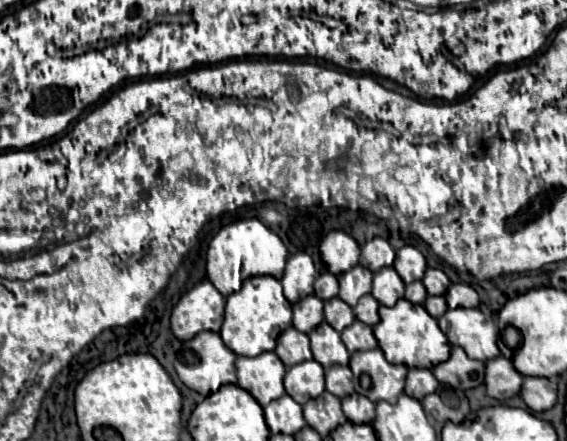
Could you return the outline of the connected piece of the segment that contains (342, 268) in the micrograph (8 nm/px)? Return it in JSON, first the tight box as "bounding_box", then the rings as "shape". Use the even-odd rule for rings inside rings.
{"bounding_box":[320,230,360,276],"shape":[[[334,230],[324,236],[320,244],[320,254],[328,266],[328,272],[338,276],[358,264],[360,248],[352,236],[348,236],[346,232]]]}

